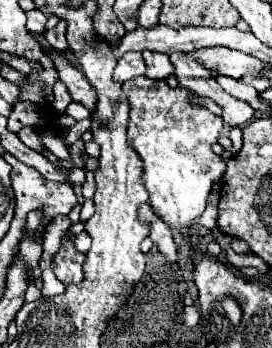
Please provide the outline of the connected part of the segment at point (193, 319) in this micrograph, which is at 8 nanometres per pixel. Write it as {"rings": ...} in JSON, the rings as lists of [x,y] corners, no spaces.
{"rings":[[[185,306],[183,311],[184,324],[190,328],[197,326],[200,322],[199,310],[196,306]]]}

